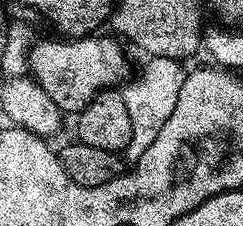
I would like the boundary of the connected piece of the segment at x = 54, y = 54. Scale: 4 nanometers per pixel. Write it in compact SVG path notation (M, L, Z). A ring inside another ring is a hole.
M102 35L83 36L67 43L70 44L67 48L49 48L46 44L38 44L31 50L29 75L43 88L45 94L48 94L48 97L59 105L63 113L77 114L81 112L94 101L95 96L121 85L127 79L126 56L122 53L121 48L123 45L117 39L109 40L108 37Z

